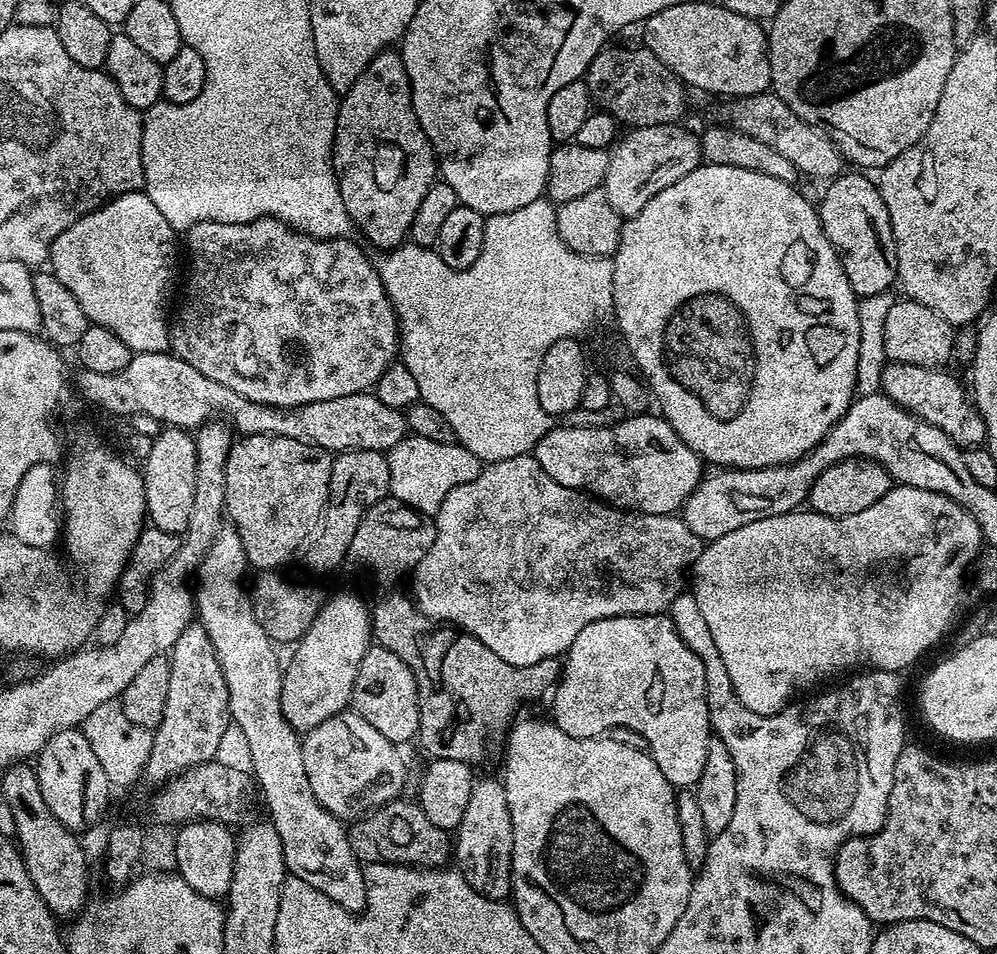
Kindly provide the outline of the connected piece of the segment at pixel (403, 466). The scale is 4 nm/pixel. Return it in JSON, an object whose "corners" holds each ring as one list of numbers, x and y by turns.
{"corners":[[409,435,386,454,390,469,389,493,395,500,410,505,424,515,435,515,446,494,465,482,476,478,483,468,483,461,466,450,460,443,431,441,421,436]]}

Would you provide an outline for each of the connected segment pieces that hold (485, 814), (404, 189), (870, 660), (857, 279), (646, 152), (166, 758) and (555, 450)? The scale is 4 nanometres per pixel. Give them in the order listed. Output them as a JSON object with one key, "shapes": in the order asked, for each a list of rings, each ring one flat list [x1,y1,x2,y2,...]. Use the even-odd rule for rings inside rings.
{"shapes":[[[477,779,472,785,466,814,462,814,462,822,454,829,455,867,464,875,466,882,478,890,478,894,491,900,507,901,512,895,513,854,514,830,503,783,499,779]],[[381,50,377,53,372,61,365,66,364,72,349,86,348,91,343,93,338,118,336,119,336,137,332,143,332,168,336,172,338,190,342,194,342,203,346,206,346,214,350,214,353,225,358,229,358,232,361,232,374,247,380,248,379,250,394,250,399,244,405,243,414,222,414,214,418,214,418,206,422,203,426,190,430,190,430,186,437,183,438,157,416,117,416,111,412,105,410,78,406,74,406,66,400,57,399,51]],[[894,486,882,498,878,498,874,506,866,506,866,510,859,514,823,516,811,510,797,510,738,526,738,530,730,530,730,534,722,534,722,538,707,541,700,549,700,557,692,566,690,591,698,602,698,610,702,610,706,626,710,626,710,634,714,637,714,646,718,646,718,654,722,654,726,674,730,674,730,682,734,686,734,694,738,694,746,710,769,716,782,711,790,703,797,695,796,688,808,688,811,684,826,679,835,668,852,668,855,664,864,664,860,666,867,666,877,672,899,673,900,668,910,667,927,648,934,647,939,642,940,635,947,630,948,619,956,612,956,587,963,580,965,583,966,573,981,547,978,522,974,522,965,508,955,504,941,492]],[[844,170,840,175,827,181,824,197,818,200,820,225,838,258,842,262,842,270,846,270,846,278,850,282,850,290,854,290,857,298,870,294,882,294,889,291,897,283,896,278,896,243,890,226,890,210,886,210,886,202,882,202,879,183,872,180,871,175,860,170]],[[674,123,634,128,611,149,610,166,602,187,610,206,614,206,621,218,637,216,658,190,666,190,678,178,686,178,690,170,702,163,699,135,680,127]],[[192,622,181,632,167,657,170,670,170,686,166,686,166,710,162,710,162,722,152,732,150,758,142,776,146,781,163,785,188,768,217,759,216,751,230,729,230,702,226,690,226,678,220,669,220,659,206,630]],[[632,414,609,428,549,427,534,449,538,466,562,482,609,504,646,514,671,516,679,513,702,479,702,461,690,450,663,415]]]}

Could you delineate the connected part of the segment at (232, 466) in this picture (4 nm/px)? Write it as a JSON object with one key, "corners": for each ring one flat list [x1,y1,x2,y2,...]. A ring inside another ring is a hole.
{"corners":[[240,436,233,443,232,449,226,458,226,498,224,507,227,519,233,528,236,529,238,536,245,547,246,558,249,565,256,570,280,570,283,564,288,564,292,560,292,555,299,553,307,545,310,537,320,527,320,521,324,514,324,508,328,505,328,491,330,490,330,470,332,469,333,453,327,452,324,448,319,448,313,444,307,444,294,438,285,436]]}

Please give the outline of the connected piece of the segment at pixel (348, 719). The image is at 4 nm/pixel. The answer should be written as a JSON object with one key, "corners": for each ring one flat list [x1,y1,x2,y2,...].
{"corners":[[355,710,334,714,302,736,302,762,306,762,310,790,314,790,314,798,318,798,330,814,345,822,355,821,403,793,400,791,408,772,400,752,403,751,382,738,382,734]]}

